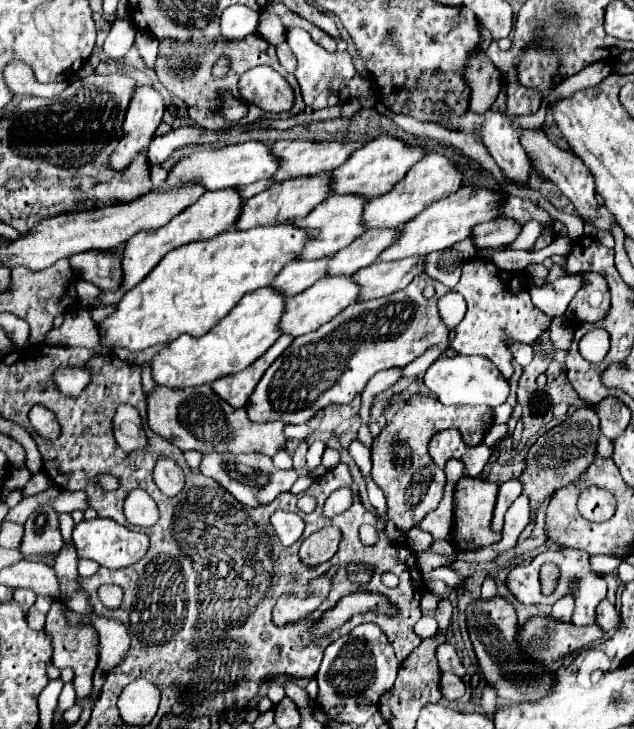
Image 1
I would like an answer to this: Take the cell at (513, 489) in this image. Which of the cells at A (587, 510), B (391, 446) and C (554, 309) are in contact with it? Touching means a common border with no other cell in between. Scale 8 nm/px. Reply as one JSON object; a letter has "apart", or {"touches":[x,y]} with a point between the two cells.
{"A":"apart","B":"apart","C":"apart"}

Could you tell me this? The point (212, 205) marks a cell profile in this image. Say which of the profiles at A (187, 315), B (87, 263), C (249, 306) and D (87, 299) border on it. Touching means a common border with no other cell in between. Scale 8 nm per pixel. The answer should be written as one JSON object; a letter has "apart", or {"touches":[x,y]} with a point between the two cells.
{"A":{"touches":[167,253]},"B":{"touches":[122,280]},"C":"apart","D":{"touches":[98,298]}}

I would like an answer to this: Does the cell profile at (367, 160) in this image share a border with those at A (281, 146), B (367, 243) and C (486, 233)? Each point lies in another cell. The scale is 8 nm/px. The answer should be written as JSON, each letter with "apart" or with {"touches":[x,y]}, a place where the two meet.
{"A":{"touches":[350,155]},"B":"apart","C":"apart"}

